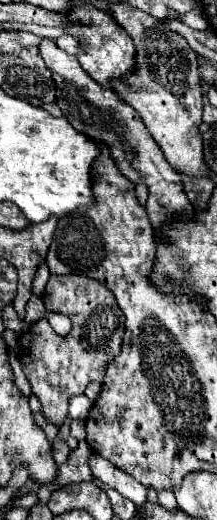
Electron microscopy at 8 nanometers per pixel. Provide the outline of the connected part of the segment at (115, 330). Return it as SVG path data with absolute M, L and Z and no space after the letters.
M79 274L51 276L45 286L43 302L47 312L65 314L73 322L73 328L67 336L59 336L47 318L27 326L19 334L19 360L33 394L41 402L45 422L61 426L69 416L69 400L77 394L83 394L87 384L103 382L107 364L111 364L111 360L115 360L115 356L121 352L121 340L125 332L123 312L119 310L113 292L107 286Z

